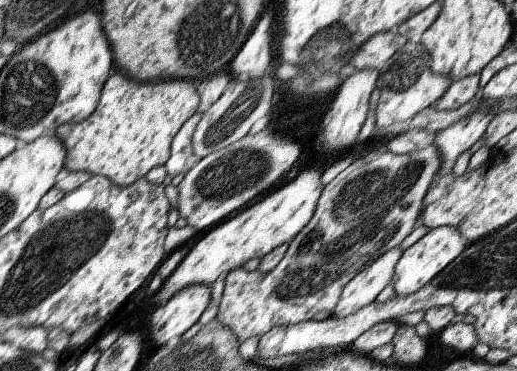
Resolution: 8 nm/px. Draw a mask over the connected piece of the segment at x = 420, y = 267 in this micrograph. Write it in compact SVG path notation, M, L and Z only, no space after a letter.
M444 225L430 230L402 253L395 266L392 284L396 295L408 296L427 285L437 274L440 274L468 246L468 241L456 228Z

